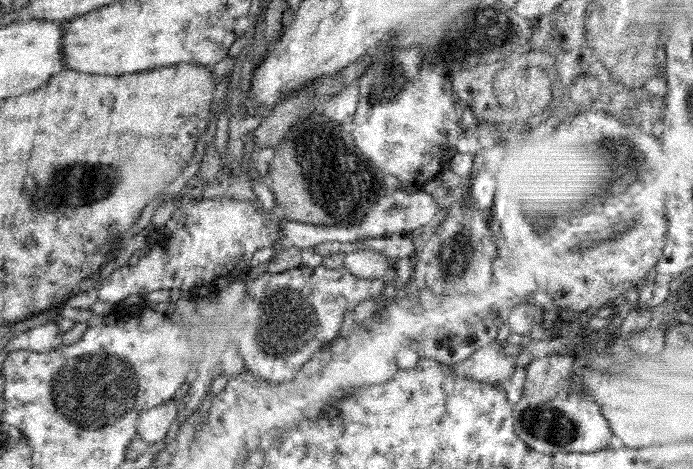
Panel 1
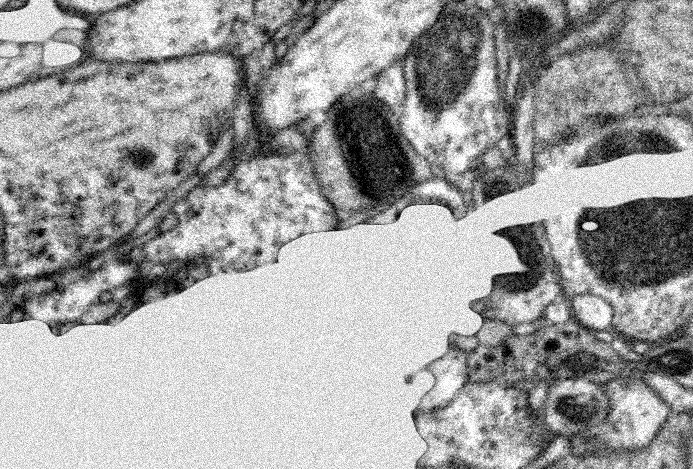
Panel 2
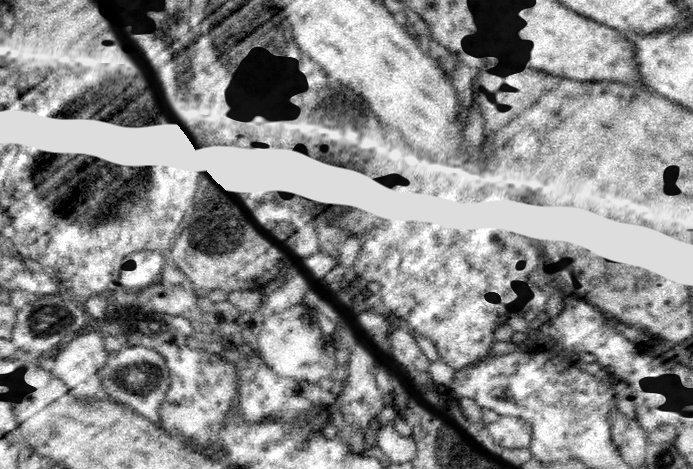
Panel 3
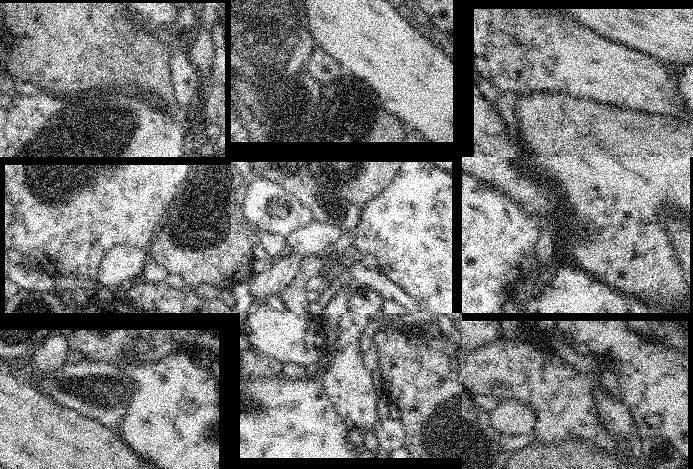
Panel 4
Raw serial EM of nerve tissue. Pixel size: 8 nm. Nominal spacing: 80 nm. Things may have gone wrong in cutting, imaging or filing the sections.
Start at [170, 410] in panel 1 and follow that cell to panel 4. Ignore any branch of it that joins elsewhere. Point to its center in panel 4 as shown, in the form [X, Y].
[509, 417]

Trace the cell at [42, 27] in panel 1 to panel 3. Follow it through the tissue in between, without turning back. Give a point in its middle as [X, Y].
[691, 67]

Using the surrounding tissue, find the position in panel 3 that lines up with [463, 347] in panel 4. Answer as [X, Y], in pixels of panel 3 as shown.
[464, 362]

